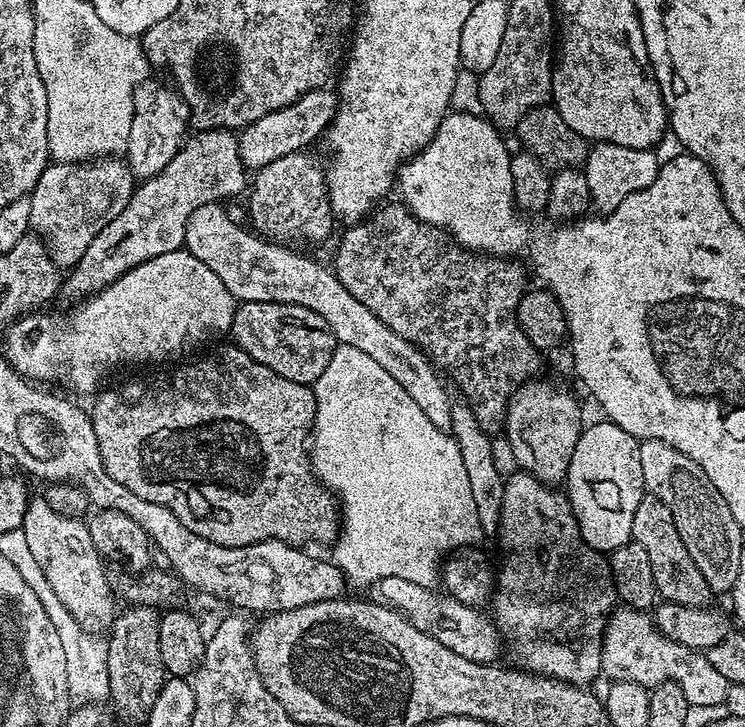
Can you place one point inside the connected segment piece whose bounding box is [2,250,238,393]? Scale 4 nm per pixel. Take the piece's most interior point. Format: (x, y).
(170, 304)

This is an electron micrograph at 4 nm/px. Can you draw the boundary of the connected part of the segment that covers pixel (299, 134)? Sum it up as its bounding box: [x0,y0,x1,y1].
[239,87,338,170]

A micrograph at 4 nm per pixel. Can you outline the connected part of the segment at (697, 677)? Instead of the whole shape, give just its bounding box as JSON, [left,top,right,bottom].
[600,606,728,707]

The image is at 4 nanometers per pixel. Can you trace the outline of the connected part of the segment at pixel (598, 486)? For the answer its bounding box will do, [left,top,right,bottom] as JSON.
[566,418,646,554]

